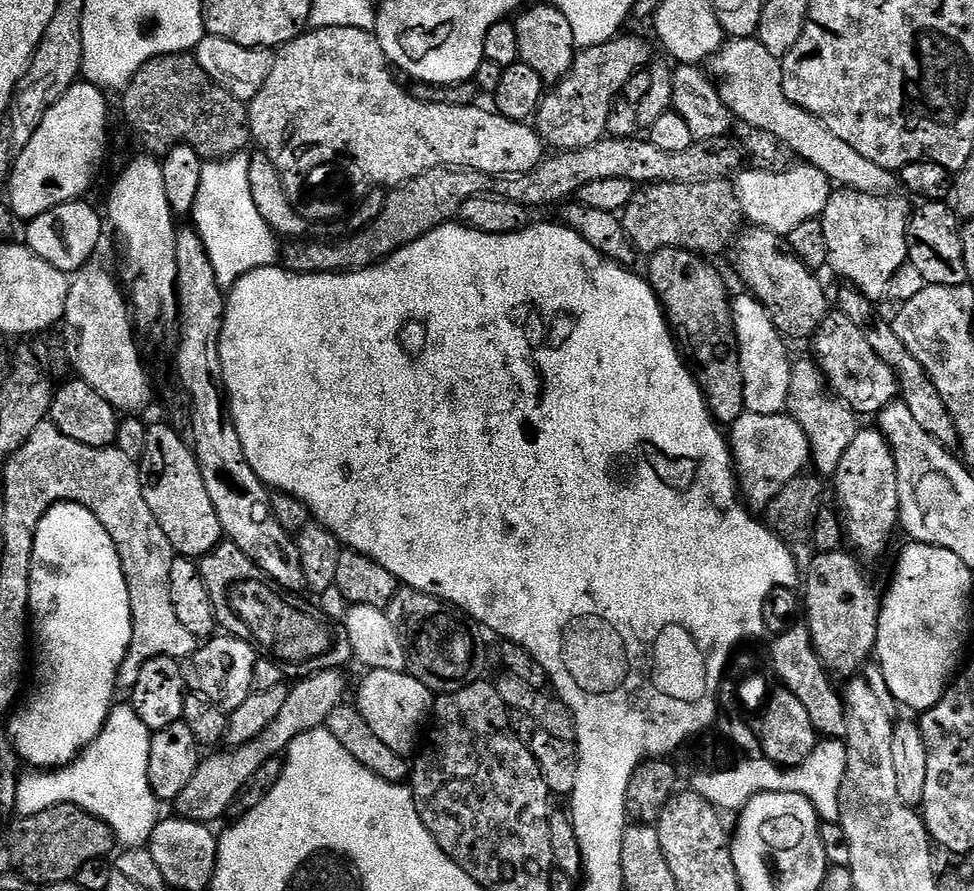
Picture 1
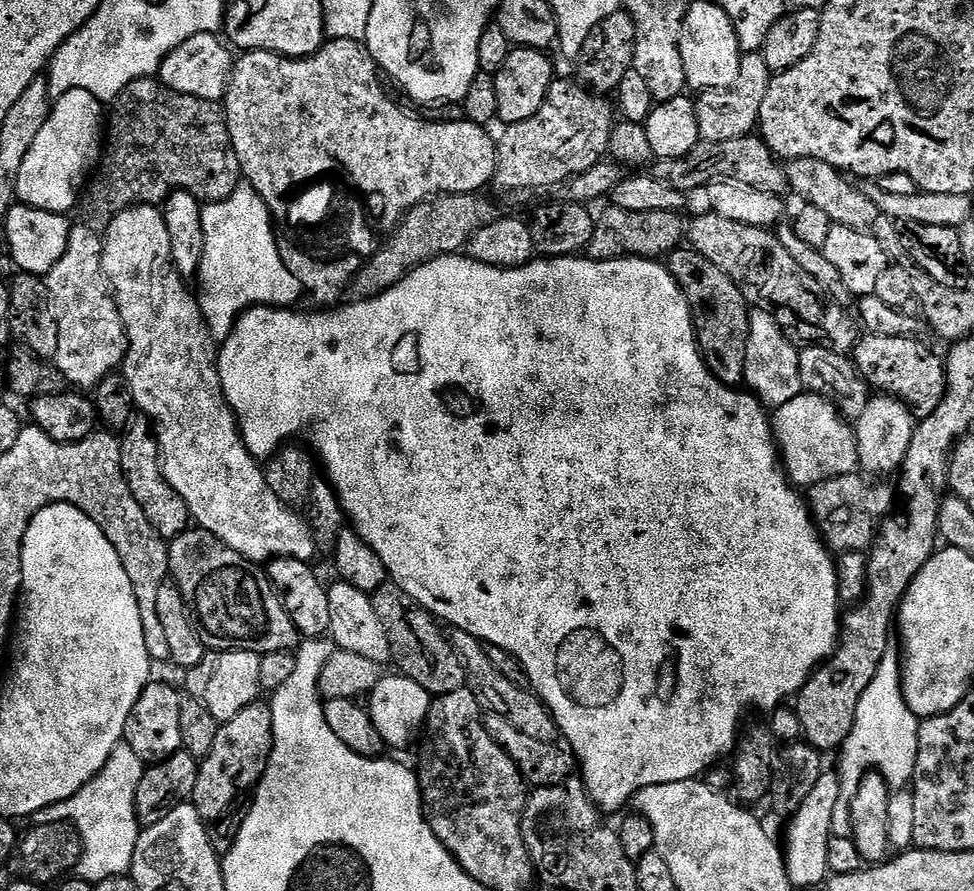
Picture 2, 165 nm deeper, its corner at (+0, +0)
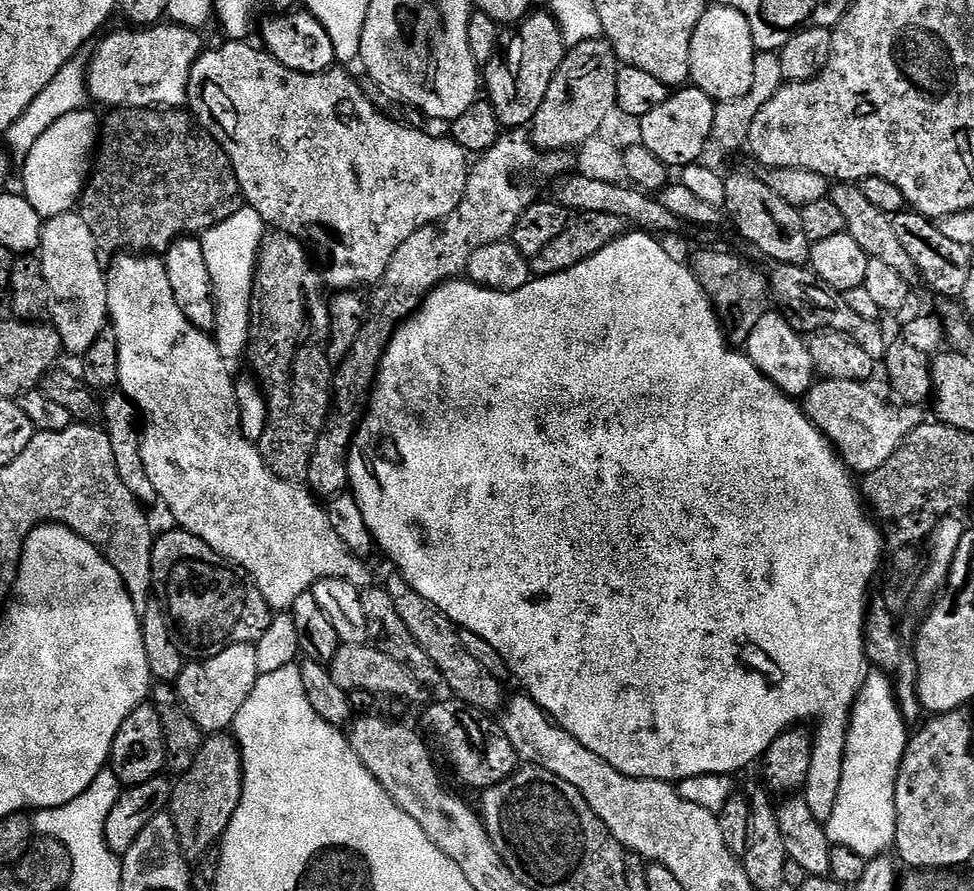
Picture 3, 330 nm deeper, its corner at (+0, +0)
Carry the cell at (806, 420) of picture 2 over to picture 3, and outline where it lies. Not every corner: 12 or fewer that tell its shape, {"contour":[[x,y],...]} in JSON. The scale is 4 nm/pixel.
{"contour":[[820,378],[804,413],[856,474],[926,420],[881,380]]}

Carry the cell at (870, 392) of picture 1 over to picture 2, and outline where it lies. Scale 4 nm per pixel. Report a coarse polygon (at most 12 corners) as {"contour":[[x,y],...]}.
{"contour":[[864,334],[854,363],[869,389],[923,418],[946,364],[915,335]]}

